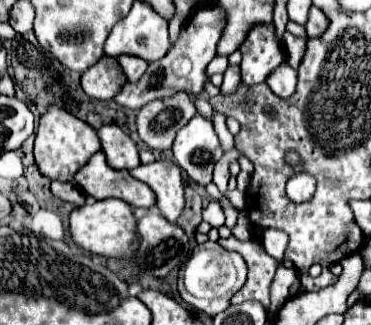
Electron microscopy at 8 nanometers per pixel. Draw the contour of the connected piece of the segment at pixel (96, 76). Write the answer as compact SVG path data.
M102 56L82 74L82 90L96 100L112 100L124 84L126 78L122 66L110 56Z

